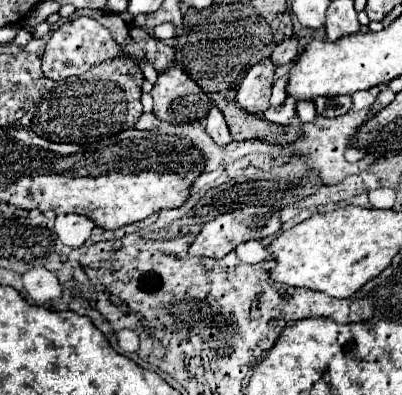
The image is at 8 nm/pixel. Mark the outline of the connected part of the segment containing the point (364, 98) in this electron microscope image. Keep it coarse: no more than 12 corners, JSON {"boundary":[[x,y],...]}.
{"boundary":[[380,88],[352,94],[356,110],[370,108],[380,94]]}

